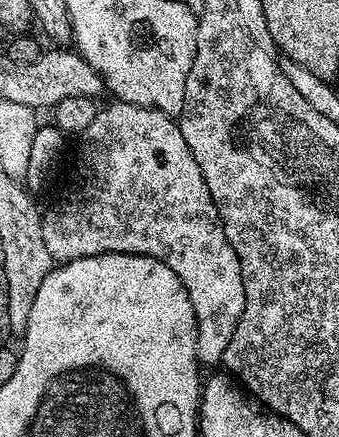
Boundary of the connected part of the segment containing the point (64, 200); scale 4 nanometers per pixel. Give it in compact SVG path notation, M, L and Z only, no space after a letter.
M112 102L109 108L101 107L96 113L94 122L86 126L84 132L79 133L80 149L76 152L76 169L72 172L72 177L68 180L68 185L64 188L64 193L60 196L57 204L52 204L42 212L42 238L46 241L46 250L50 250L53 261L67 262L78 258L90 258L98 254L138 254L139 256L149 256L155 260L161 260L186 286L186 294L190 294L190 302L194 306L196 315L196 358L201 365L219 365L226 354L226 346L230 346L230 338L234 338L234 330L242 318L242 310L246 306L246 290L244 289L244 279L242 278L242 266L238 262L238 254L234 246L224 233L224 225L220 222L220 210L216 203L212 201L210 190L206 186L206 178L194 162L194 154L190 154L190 146L186 146L186 138L182 138L182 130L179 123L173 117L159 112L156 108L143 108L137 104L125 104L123 102Z

